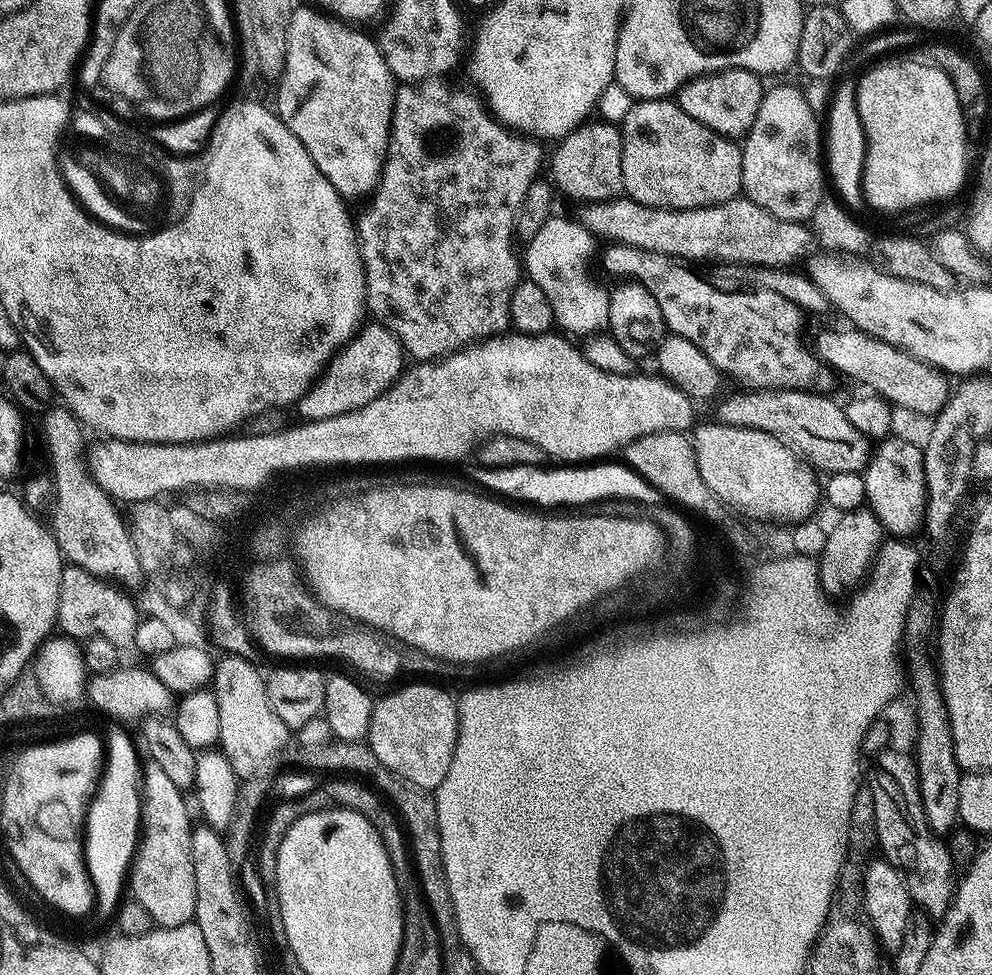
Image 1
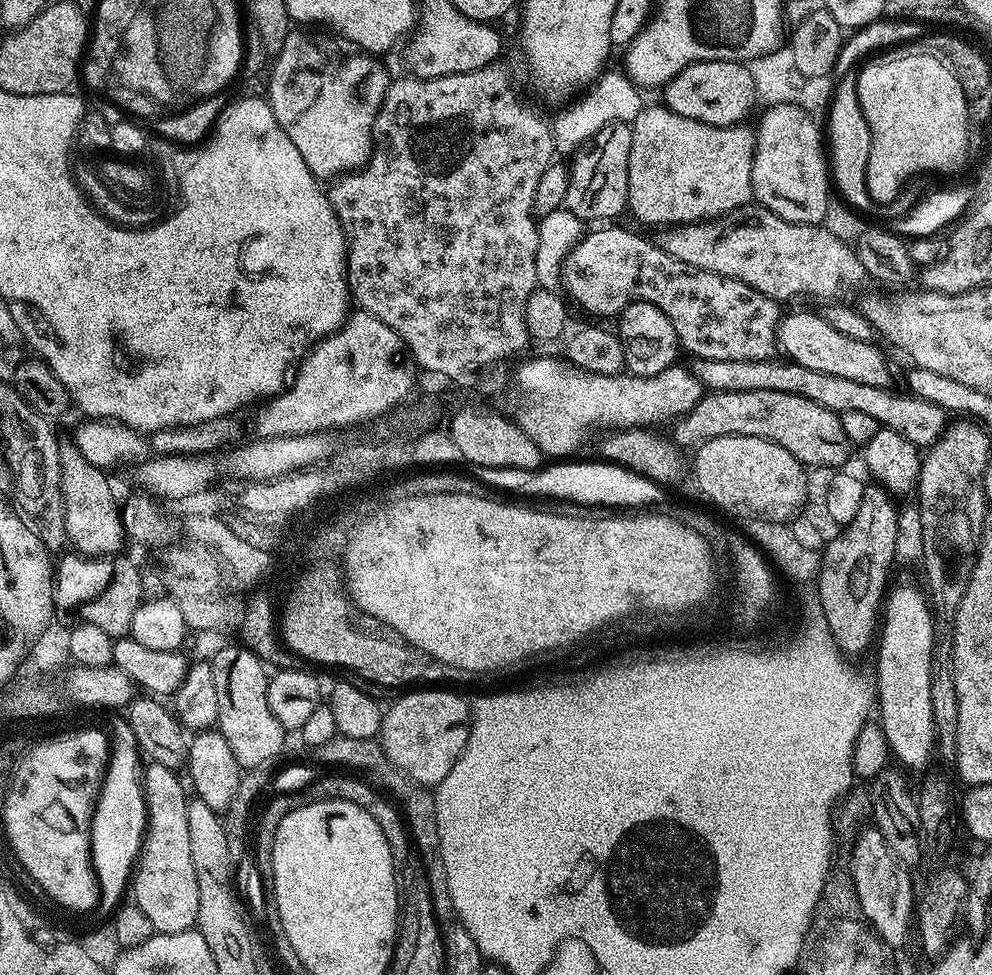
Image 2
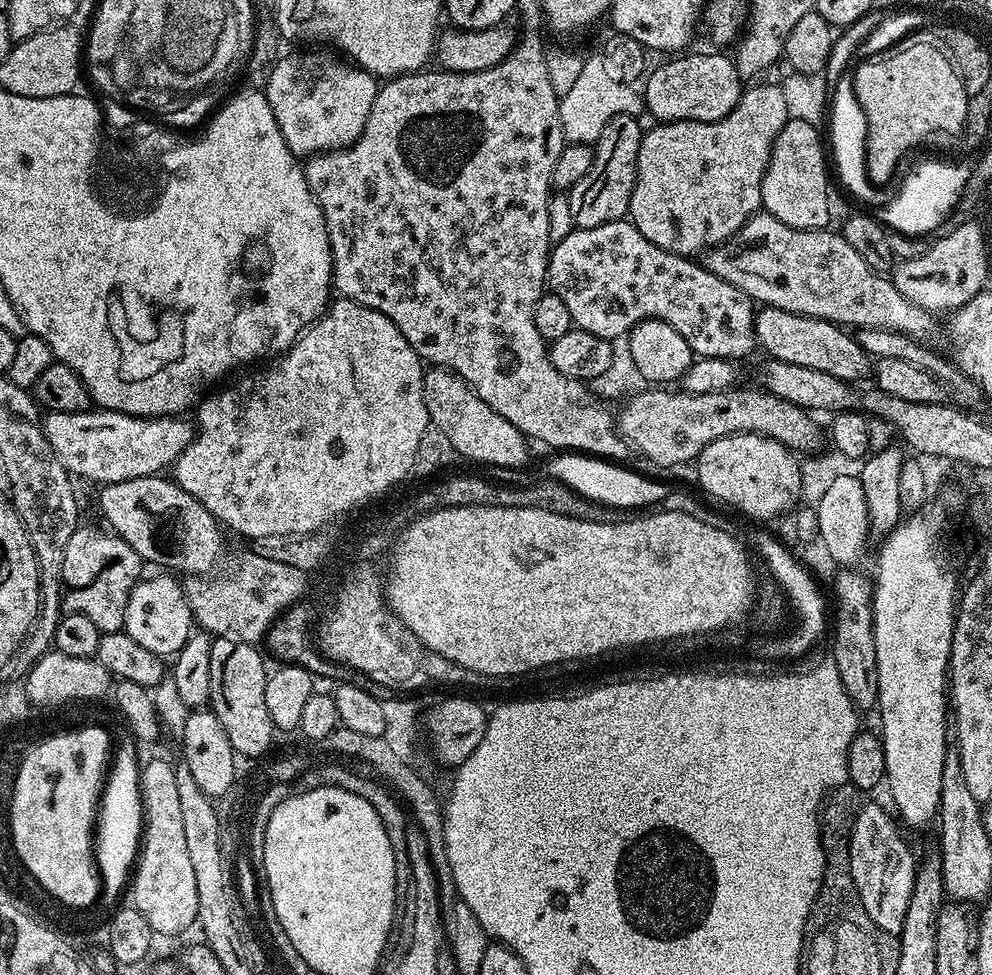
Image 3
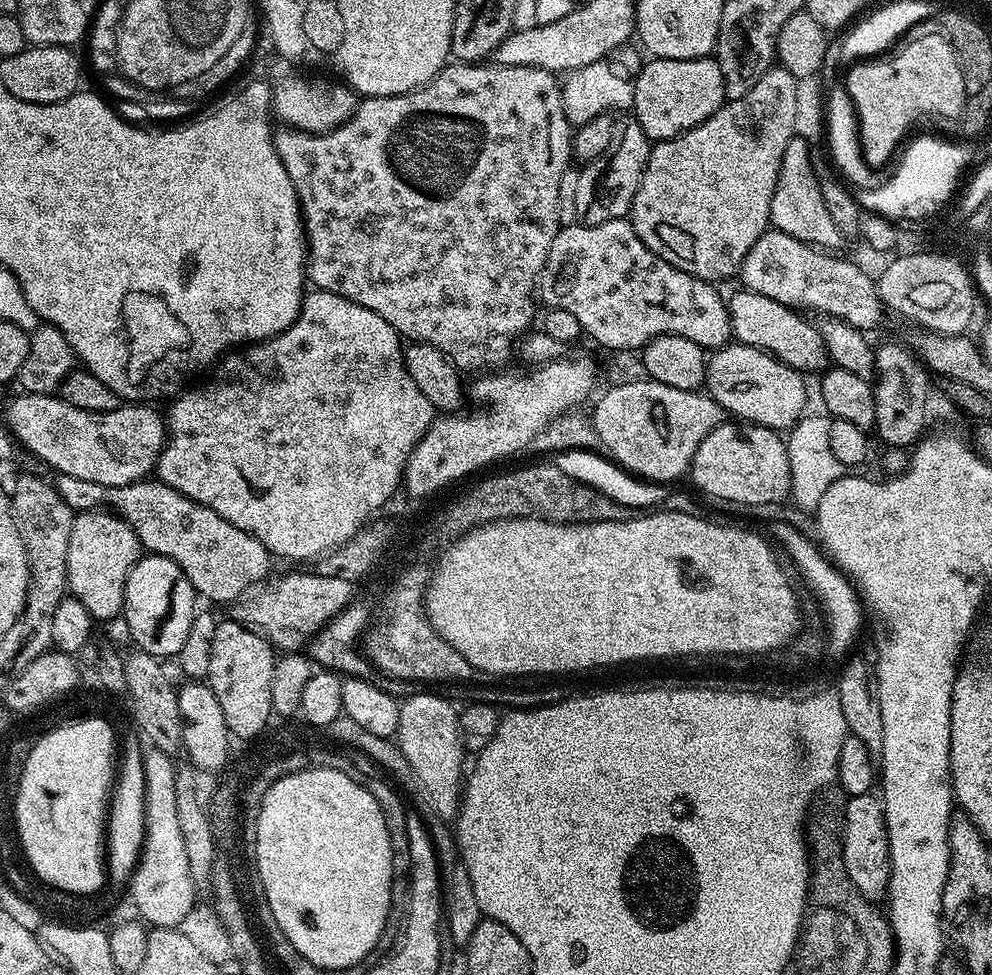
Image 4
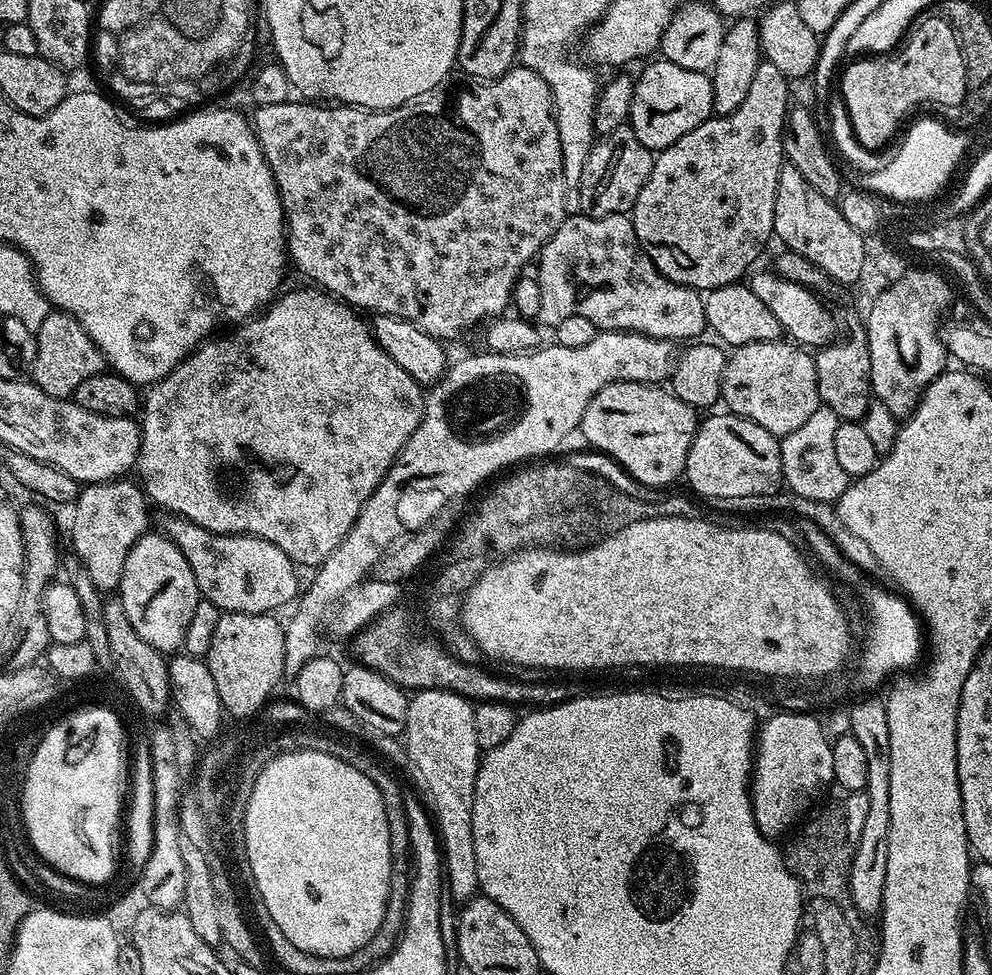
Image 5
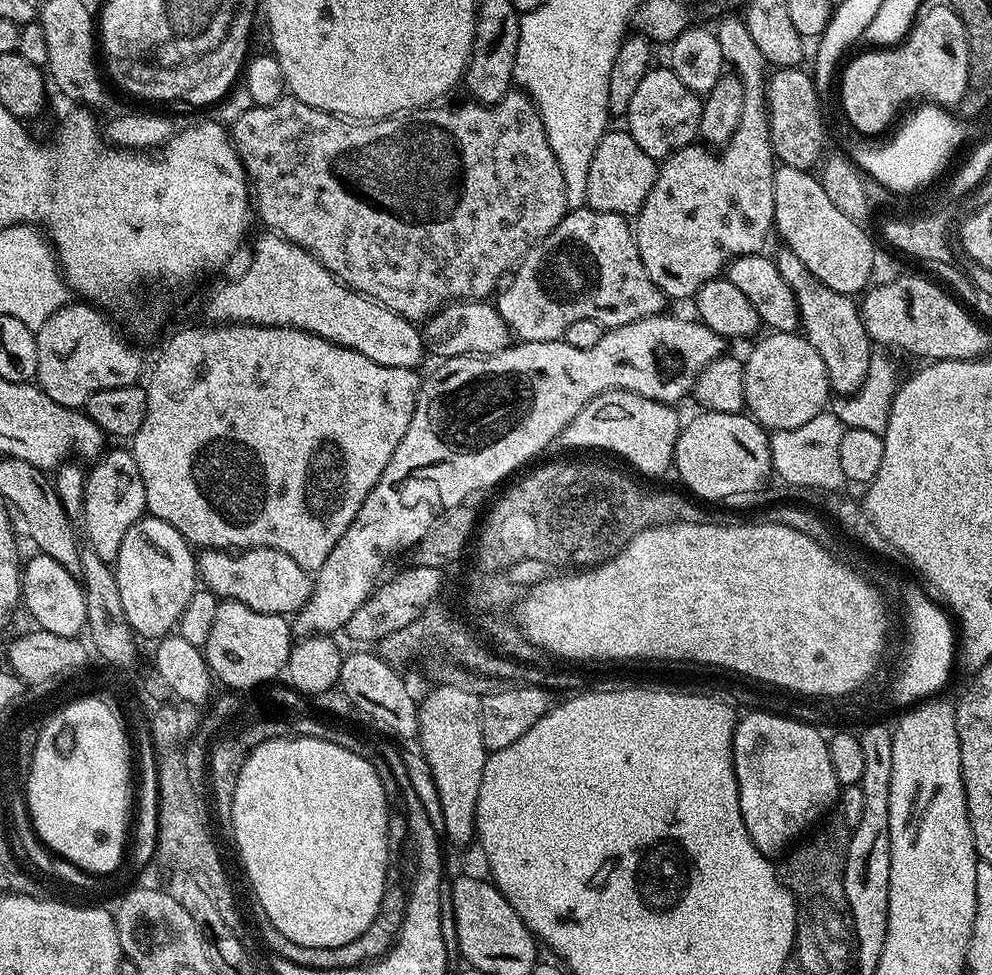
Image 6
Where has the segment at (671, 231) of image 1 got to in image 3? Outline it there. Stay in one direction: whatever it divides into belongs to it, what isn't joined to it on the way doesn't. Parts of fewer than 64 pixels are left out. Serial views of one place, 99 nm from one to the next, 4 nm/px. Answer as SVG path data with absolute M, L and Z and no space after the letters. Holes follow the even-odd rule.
M761 210L755 216L751 216L735 236L714 248L707 249L702 263L709 272L742 290L757 305L781 308L787 312L796 312L800 316L815 316L852 330L881 328L901 332L921 342L932 342L936 336L937 320L933 313L902 298L902 294L898 294L887 275L871 268L862 258L862 254L858 254L858 250L854 250L854 246L850 246L850 242L846 242L846 238L839 231L832 231L786 226L786 222Z

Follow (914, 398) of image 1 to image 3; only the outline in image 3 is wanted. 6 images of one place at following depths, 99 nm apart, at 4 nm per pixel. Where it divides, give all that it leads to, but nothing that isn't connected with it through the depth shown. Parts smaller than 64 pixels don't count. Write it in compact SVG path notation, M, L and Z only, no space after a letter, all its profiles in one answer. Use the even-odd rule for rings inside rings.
M761 307L756 314L756 343L761 349L764 347L773 360L794 362L794 366L810 366L810 370L826 370L826 374L834 374L834 378L849 382L860 382L870 372L870 357L856 341L855 335L849 334L839 324L815 316Z

